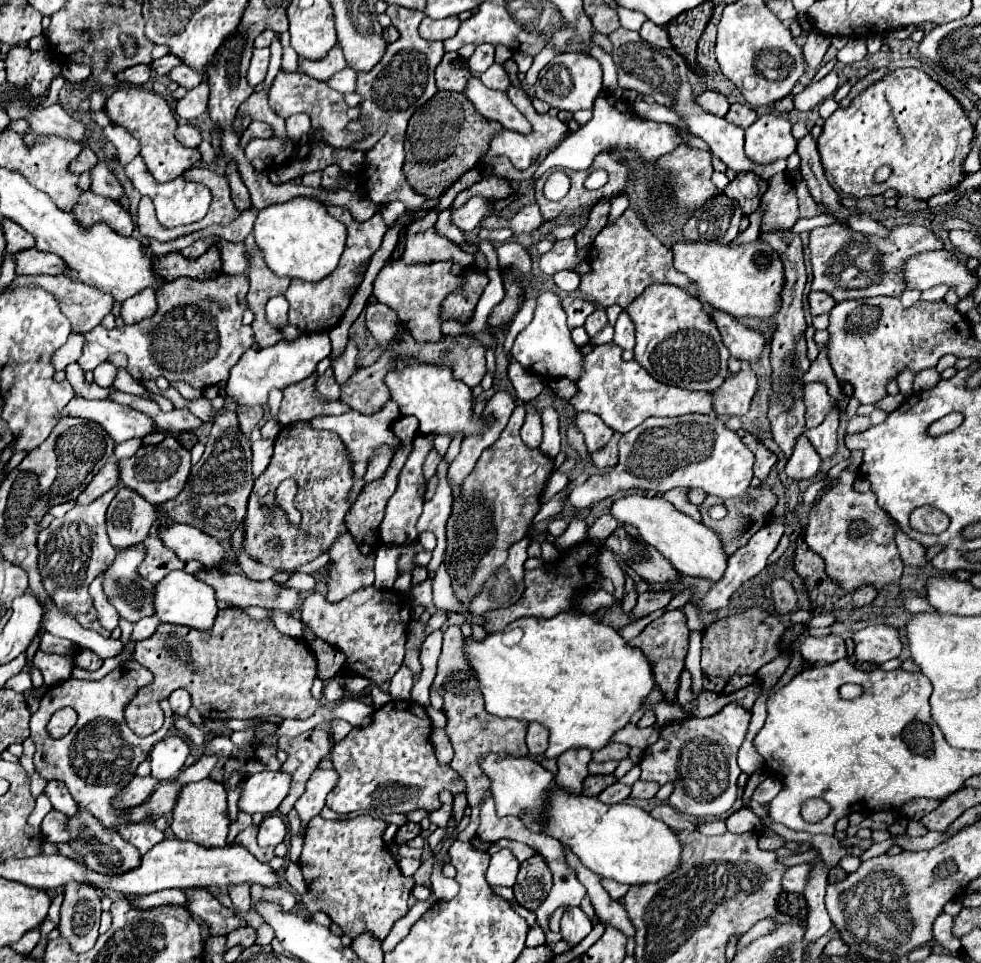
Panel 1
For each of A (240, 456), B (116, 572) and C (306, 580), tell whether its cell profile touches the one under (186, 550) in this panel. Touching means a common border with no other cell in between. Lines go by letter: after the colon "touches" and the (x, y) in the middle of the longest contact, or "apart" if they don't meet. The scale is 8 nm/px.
A: touches (200, 530)
B: apart
C: apart

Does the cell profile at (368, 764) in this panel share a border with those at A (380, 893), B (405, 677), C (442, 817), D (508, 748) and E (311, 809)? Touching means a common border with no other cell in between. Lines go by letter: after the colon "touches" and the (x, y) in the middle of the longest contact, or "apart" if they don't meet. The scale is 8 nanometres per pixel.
A: touches (372, 813)
B: touches (401, 699)
C: touches (441, 798)
D: touches (459, 775)
E: touches (335, 784)

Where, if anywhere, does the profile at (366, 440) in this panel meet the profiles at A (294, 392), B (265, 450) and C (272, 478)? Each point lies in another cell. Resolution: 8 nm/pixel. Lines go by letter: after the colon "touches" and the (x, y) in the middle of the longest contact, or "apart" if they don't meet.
A: touches (329, 414)
B: apart
C: touches (331, 431)

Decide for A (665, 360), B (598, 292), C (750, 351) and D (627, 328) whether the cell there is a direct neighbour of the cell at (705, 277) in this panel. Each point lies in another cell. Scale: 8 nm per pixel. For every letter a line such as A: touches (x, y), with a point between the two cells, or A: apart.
A: touches (701, 301)
B: touches (676, 269)
C: touches (723, 311)
D: apart

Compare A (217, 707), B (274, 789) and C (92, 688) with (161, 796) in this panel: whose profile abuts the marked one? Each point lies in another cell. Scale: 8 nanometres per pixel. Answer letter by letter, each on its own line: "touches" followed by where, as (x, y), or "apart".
A: apart
B: apart
C: touches (136, 822)

